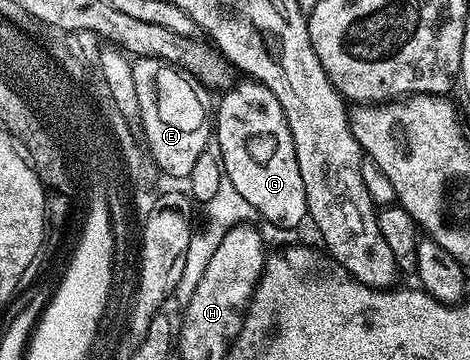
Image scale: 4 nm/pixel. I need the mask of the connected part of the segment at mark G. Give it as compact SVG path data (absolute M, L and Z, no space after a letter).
M239 80L230 90L222 95L219 111L213 114L213 138L219 141L219 158L223 161L223 170L227 173L226 181L249 204L253 204L256 215L260 219L272 222L275 226L299 226L308 217L305 200L305 184L301 180L301 168L297 168L297 152L293 144L293 136L289 132L289 124L285 120L285 112L281 112L281 104L277 104L277 96L269 92L262 84L254 80Z

